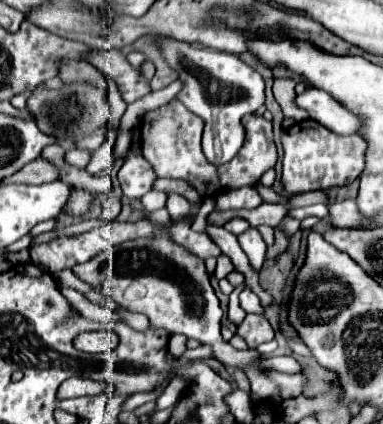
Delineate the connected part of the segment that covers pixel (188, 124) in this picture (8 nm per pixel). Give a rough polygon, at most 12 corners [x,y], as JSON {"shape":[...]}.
{"shape":[[171,103],[141,119],[157,177],[201,197],[255,185],[275,167],[271,123],[241,119],[245,143],[225,165],[202,151],[204,121]]}

